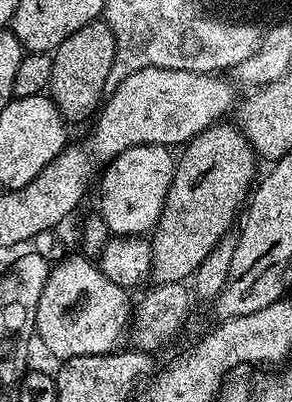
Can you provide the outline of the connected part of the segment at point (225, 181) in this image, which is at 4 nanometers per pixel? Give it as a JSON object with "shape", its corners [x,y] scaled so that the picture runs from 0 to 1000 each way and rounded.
{"shape":[[[733,308],[695,331],[671,333],[658,348],[630,356],[616,376],[623,378],[620,393],[613,383],[603,396],[592,445],[572,468],[551,535],[517,575],[524,624],[517,627],[510,692],[541,711],[658,694],[671,672],[695,657],[695,647],[719,634],[723,622],[795,575],[798,550],[805,550],[805,562],[818,525],[856,490],[860,465],[873,453],[866,430],[880,423],[880,403],[887,405],[884,386],[822,321],[801,311],[798,316],[764,311],[771,308]]]}

